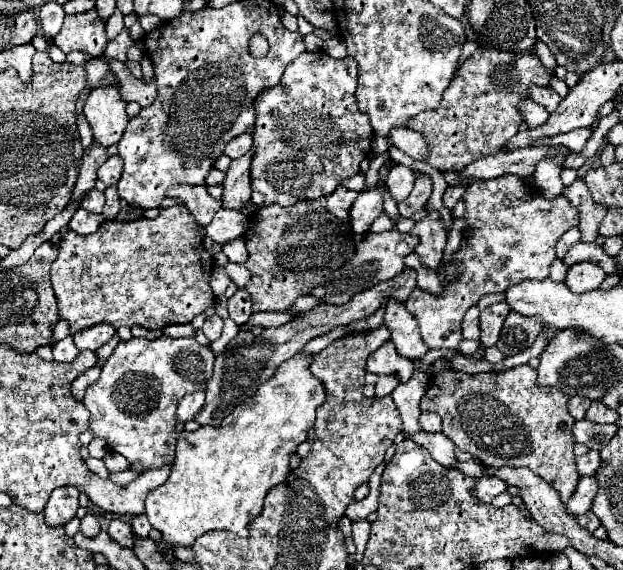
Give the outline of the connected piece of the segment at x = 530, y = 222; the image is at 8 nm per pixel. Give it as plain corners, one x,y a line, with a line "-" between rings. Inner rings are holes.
505,174
495,180
469,184
463,198
451,210
451,216
465,218
465,222
473,224
469,238
461,242
459,250
443,268
443,294
433,296
415,288
405,308
415,316
429,348
457,350
457,344
463,340
461,318
481,296
503,292
507,286
523,280
545,280
549,276
549,266
557,258
555,242
579,224
579,212
565,196
547,200
523,178
-
465,280
477,284
477,288
465,288

